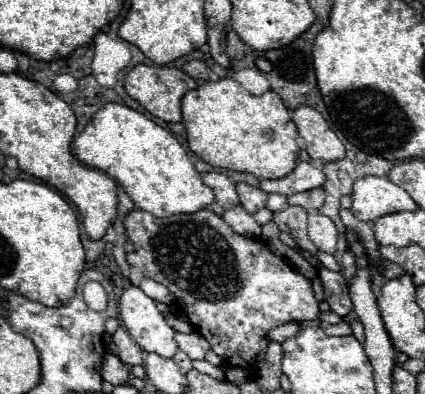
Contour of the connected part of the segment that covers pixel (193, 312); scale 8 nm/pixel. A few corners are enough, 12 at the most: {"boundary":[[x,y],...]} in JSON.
{"boundary":[[213,210],[125,218],[127,262],[249,376],[311,282]]}

